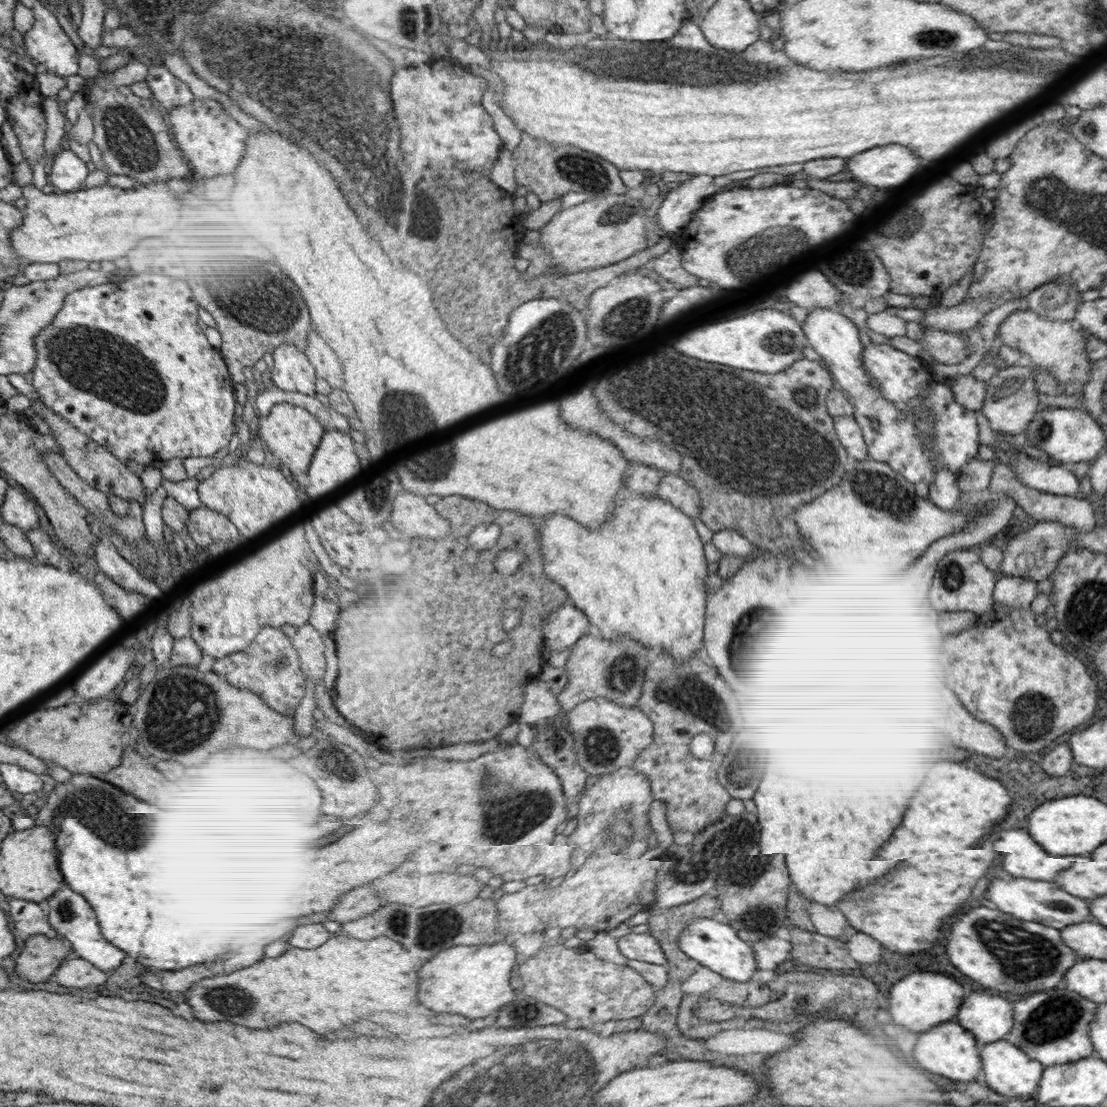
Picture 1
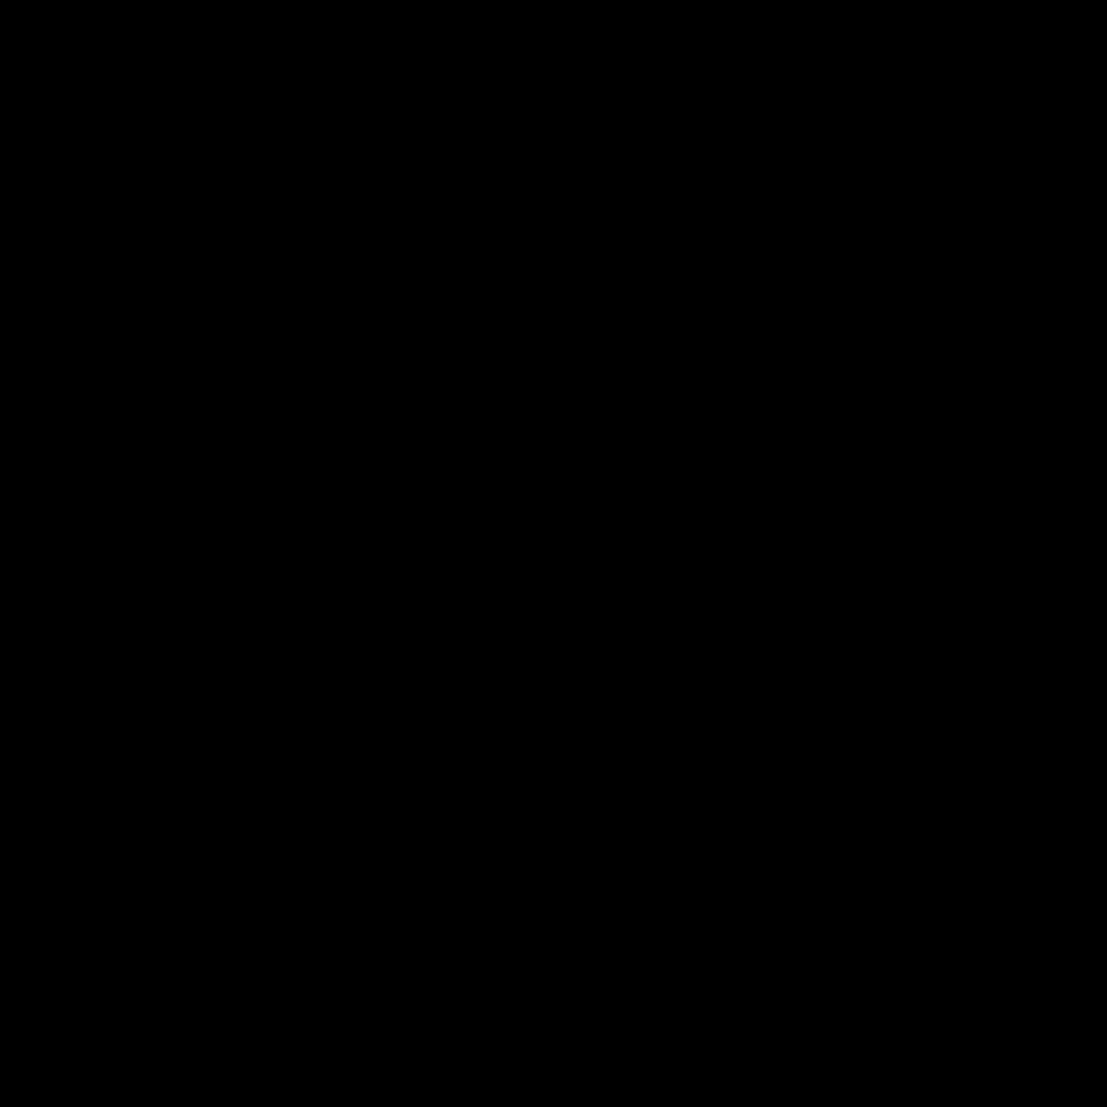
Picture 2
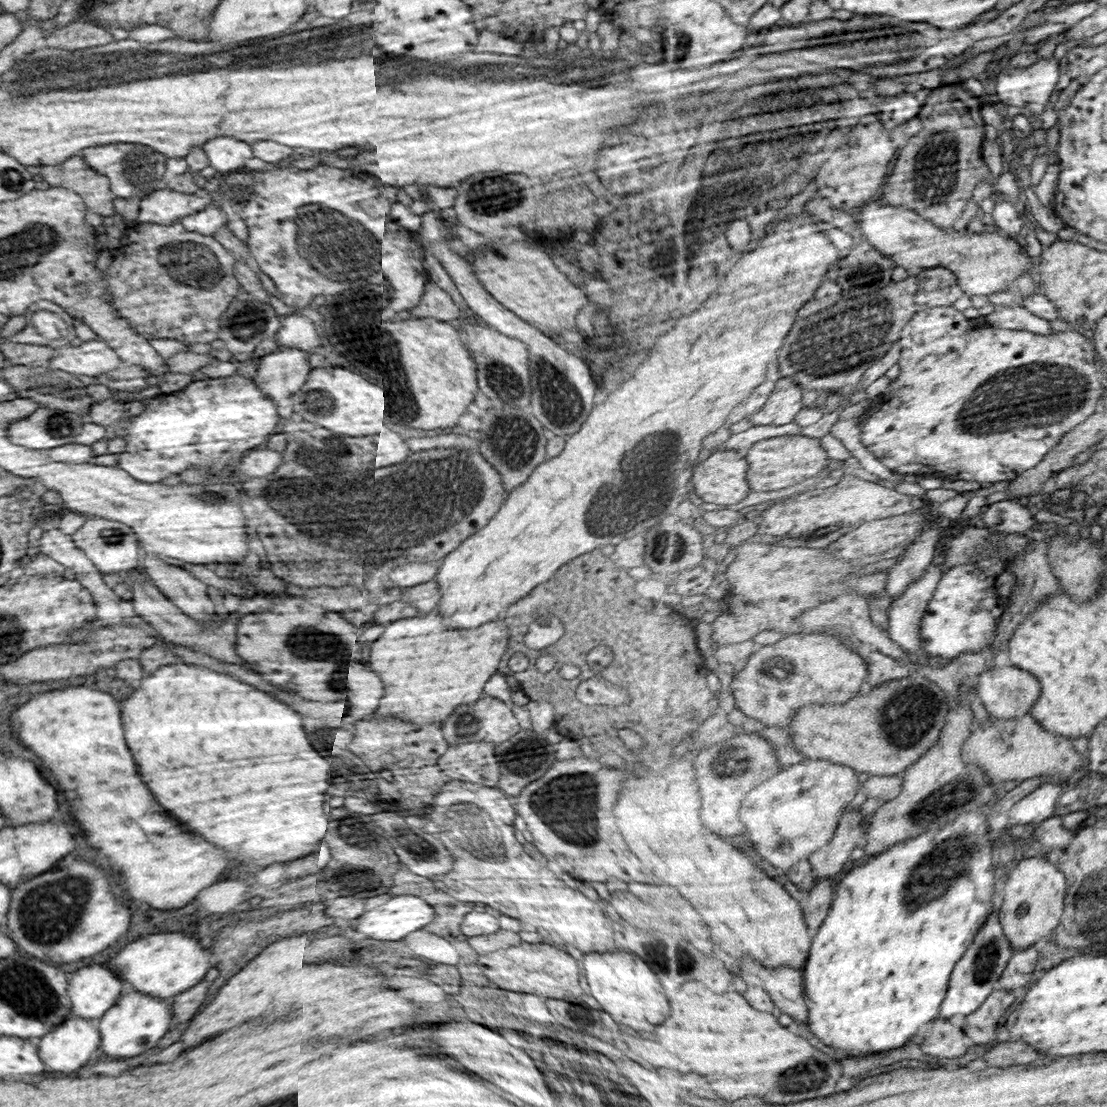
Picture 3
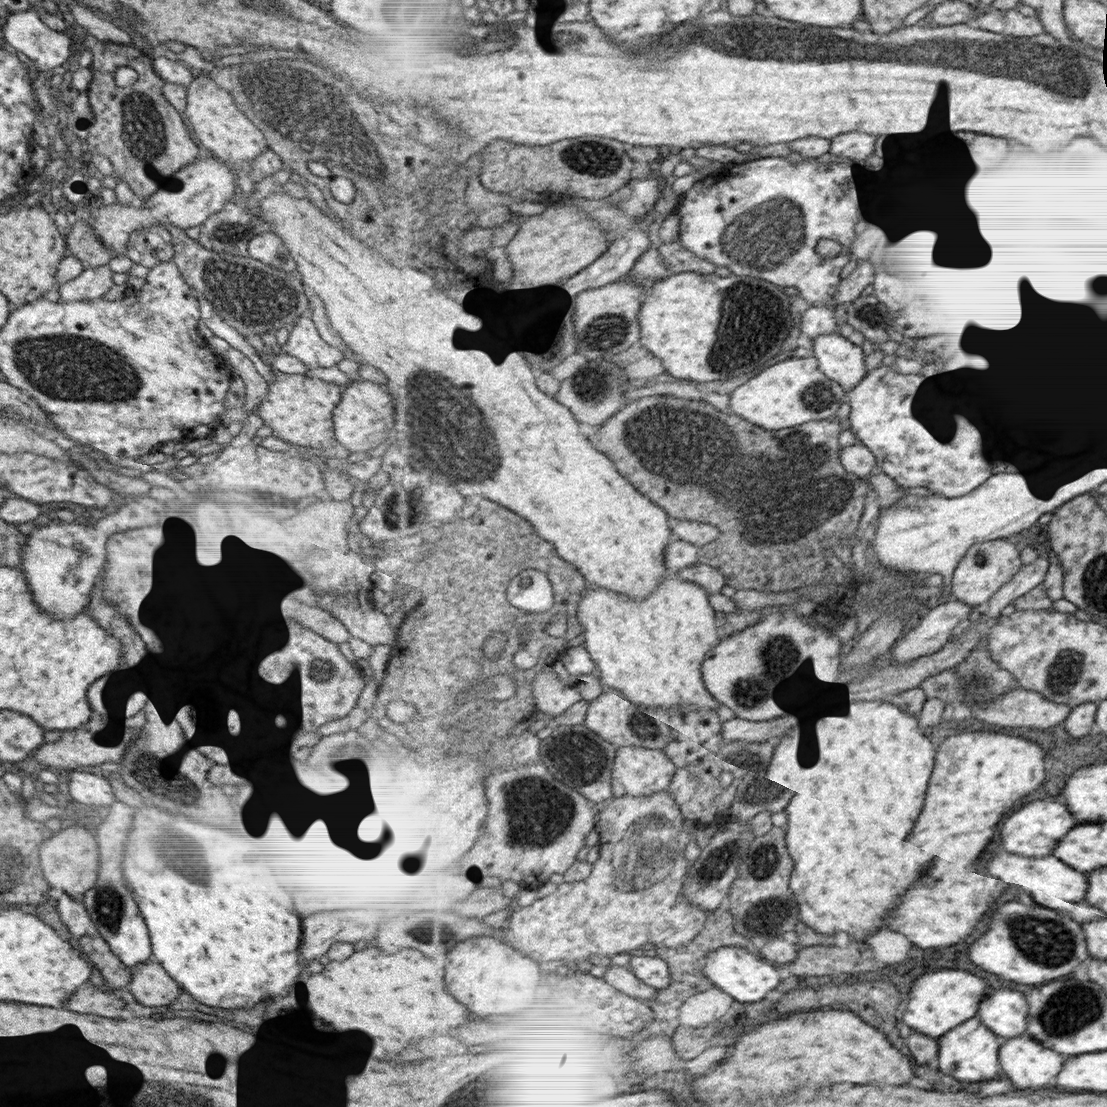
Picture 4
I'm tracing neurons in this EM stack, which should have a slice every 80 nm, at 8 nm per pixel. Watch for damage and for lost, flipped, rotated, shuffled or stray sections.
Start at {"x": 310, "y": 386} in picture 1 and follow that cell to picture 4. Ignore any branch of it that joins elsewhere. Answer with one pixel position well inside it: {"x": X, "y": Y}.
{"x": 304, "y": 344}

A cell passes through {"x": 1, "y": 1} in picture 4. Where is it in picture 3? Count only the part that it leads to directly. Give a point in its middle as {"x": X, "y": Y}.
{"x": 1105, "y": 17}

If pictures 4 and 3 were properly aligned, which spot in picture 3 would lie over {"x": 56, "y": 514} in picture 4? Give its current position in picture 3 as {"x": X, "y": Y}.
{"x": 1090, "y": 518}

